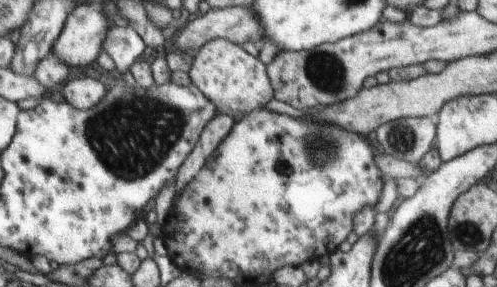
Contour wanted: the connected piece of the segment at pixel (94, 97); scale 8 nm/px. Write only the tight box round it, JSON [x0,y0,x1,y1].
[62,76,106,110]

